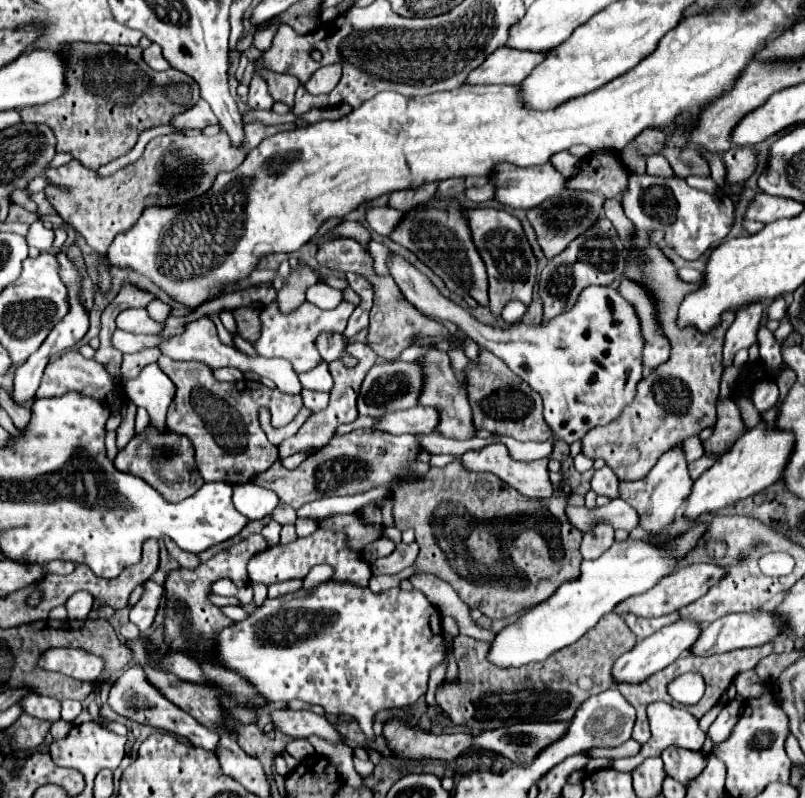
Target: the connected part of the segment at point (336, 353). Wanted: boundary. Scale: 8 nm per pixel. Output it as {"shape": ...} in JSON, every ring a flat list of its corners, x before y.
{"shape":[[322,332,316,340,316,347,327,363,338,359,344,346,342,333]]}

